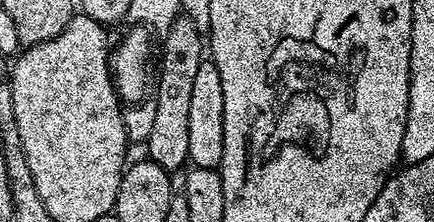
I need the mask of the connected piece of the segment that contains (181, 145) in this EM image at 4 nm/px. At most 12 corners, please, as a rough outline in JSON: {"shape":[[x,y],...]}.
{"shape":[[178,17],[163,40],[148,158],[189,163],[191,84],[203,35]]}

